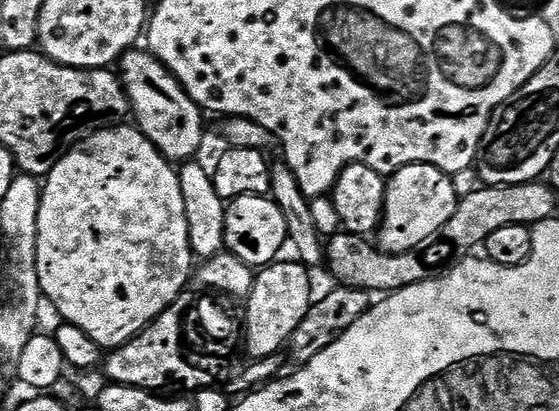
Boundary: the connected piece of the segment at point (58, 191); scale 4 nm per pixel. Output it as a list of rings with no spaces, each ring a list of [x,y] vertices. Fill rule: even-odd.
[[[128,126],[99,128],[65,150],[43,180],[40,208],[36,219],[37,271],[43,298],[56,306],[57,313],[61,315],[59,318],[63,322],[82,329],[82,333],[86,333],[86,337],[90,337],[90,341],[94,341],[101,349],[115,349],[126,345],[126,341],[130,341],[139,331],[144,331],[150,326],[167,307],[171,307],[175,299],[185,294],[183,291],[188,283],[188,274],[191,271],[193,274],[194,271],[194,263],[192,267],[194,256],[192,248],[188,245],[186,201],[182,197],[182,185],[177,168],[140,132],[139,126]]]

